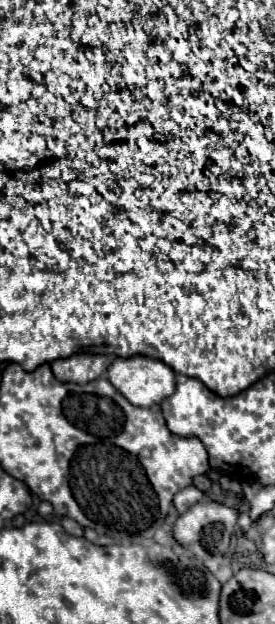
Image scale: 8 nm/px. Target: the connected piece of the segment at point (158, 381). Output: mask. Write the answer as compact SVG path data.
M133 356L127 360L117 358L107 370L107 378L139 408L159 404L175 392L175 372L167 364L147 356Z

